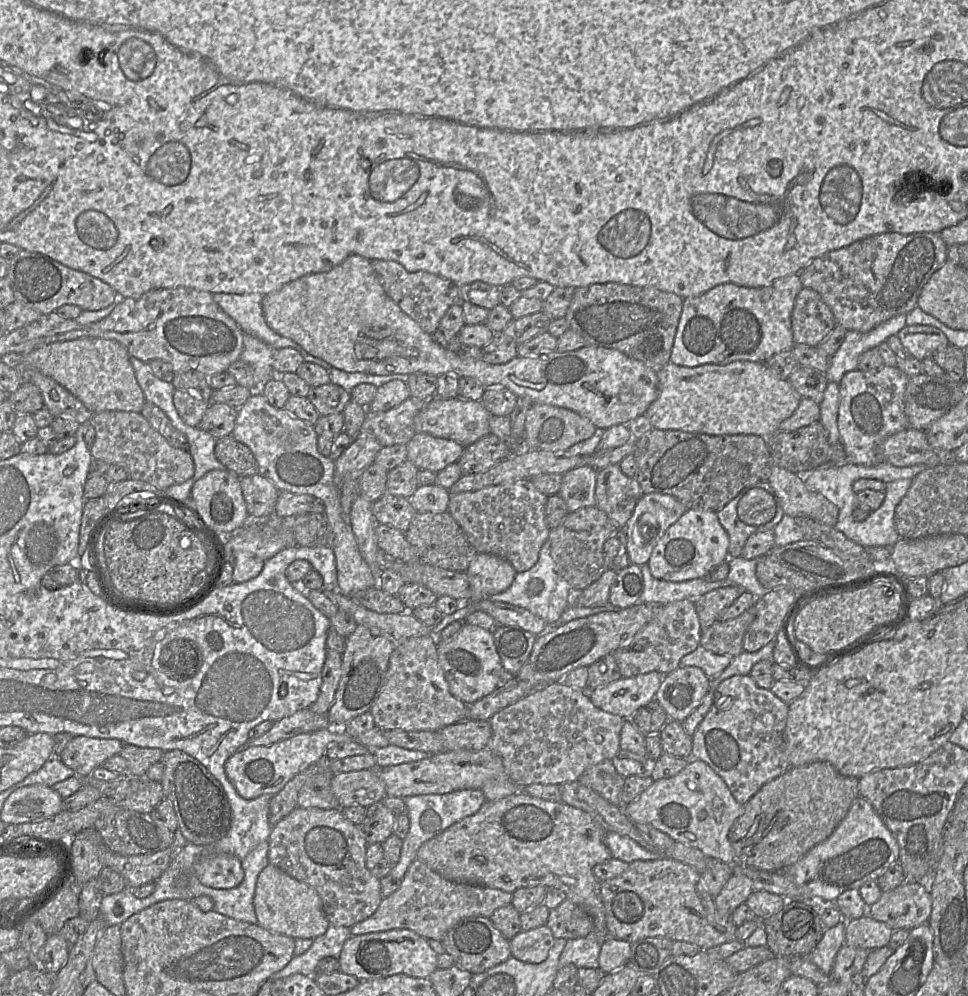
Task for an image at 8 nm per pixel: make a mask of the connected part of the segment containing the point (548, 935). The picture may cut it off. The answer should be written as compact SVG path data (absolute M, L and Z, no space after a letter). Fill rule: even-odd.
M546 925L520 931L510 940L511 956L526 963L541 963L547 958L554 942L555 937Z

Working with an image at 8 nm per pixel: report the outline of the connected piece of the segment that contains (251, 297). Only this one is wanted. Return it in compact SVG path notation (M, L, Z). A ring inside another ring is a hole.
M214 293L213 300L229 315L245 334L252 335L273 349L303 349L294 341L274 332L266 323L263 310L263 296L260 294Z

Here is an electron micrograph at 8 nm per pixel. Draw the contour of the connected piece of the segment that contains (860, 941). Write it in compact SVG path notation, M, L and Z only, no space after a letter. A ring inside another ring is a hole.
M865 915L846 921L845 943L866 950L887 946L893 929L886 923Z

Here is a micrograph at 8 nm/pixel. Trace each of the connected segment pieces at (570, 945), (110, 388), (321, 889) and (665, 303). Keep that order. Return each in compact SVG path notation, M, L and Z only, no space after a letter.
M592 937L569 939L559 960L559 968L573 964L577 968L598 968L601 942Z
M82 337L69 341L51 343L34 349L29 353L10 353L3 356L1 361L12 364L16 369L18 364L30 364L66 388L93 414L104 411L140 413L146 402L144 393L137 382L134 369L130 362L130 355L127 349L116 340Z
M296 807L273 827L269 838L269 863L291 877L314 887L321 898L323 910L330 924L350 928L370 917L383 899L380 879L366 866L367 846L360 826L348 820L342 809Z
M615 282L575 288L565 315L571 330L583 337L586 345L617 349L656 371L670 362L670 355L684 299L654 287Z

